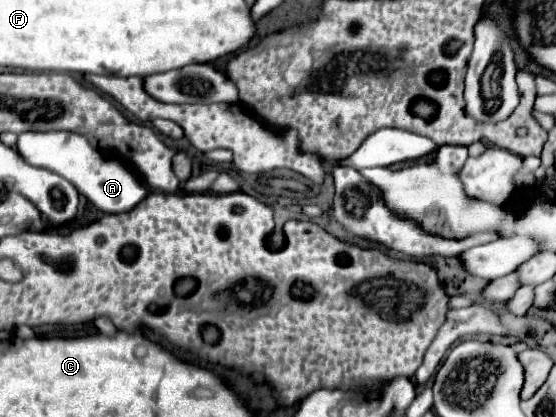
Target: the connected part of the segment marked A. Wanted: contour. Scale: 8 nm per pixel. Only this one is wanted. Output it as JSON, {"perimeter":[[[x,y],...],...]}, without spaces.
{"perimeter":[[[23,132],[17,142],[19,154],[37,168],[47,168],[69,182],[75,184],[79,194],[89,198],[99,210],[109,214],[119,214],[135,208],[147,194],[147,186],[139,176],[135,176],[123,162],[115,158],[103,158],[89,140],[75,132]]]}

